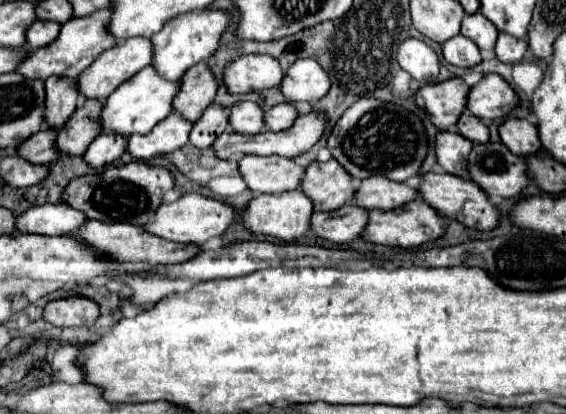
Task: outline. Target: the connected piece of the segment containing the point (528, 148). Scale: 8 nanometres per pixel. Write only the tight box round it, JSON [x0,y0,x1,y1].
[499,118,541,156]

